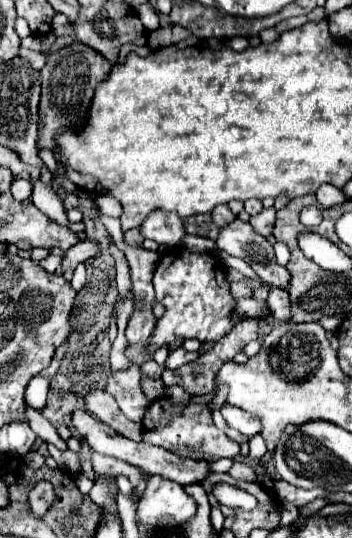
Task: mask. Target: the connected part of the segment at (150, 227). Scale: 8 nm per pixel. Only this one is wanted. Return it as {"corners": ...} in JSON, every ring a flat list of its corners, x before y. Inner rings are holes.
{"corners":[[155,210,155,214,149,214,139,230,143,238,171,246,179,244,185,234,181,218,177,214,167,214,167,210]]}

